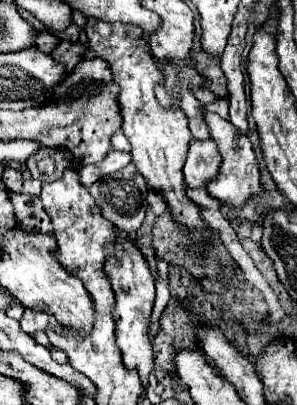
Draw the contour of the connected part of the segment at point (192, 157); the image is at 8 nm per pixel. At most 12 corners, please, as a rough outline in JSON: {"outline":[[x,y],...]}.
{"outline":[[214,141],[190,143],[186,187],[216,179],[220,153]]}

